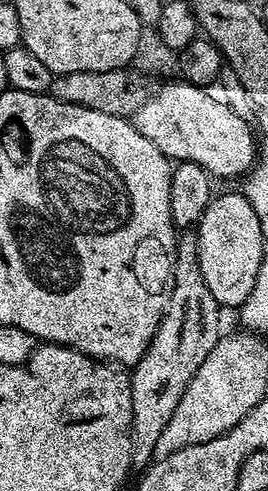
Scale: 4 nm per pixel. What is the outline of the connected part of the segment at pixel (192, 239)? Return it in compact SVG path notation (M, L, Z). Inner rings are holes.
M186 229L177 236L178 248L174 258L174 284L172 297L166 306L164 317L140 361L129 372L132 389L132 464L135 468L145 469L154 459L156 441L160 433L172 421L188 381L196 377L196 369L204 365L208 353L216 349L219 339L224 334L222 328L223 308L212 297L204 273L200 270L200 253L198 252L198 232Z

